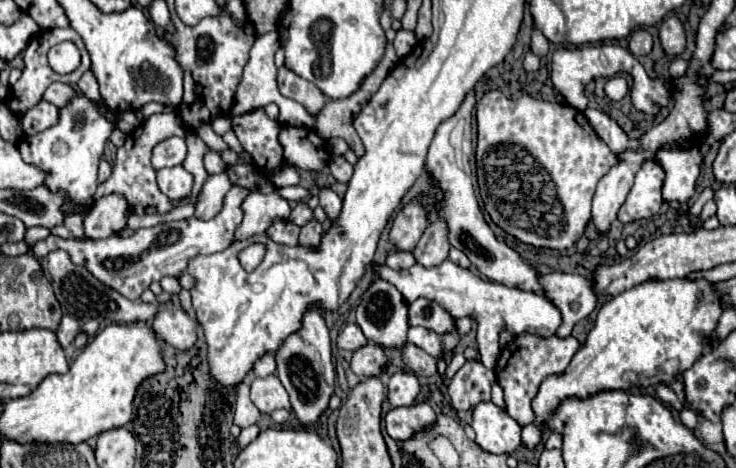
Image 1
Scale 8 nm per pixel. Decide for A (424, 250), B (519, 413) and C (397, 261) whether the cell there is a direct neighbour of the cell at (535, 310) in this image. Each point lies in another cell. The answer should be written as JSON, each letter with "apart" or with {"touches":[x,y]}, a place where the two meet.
{"A":{"touches":[432,266]},"B":{"touches":[534,334]},"C":{"touches":[399,268]}}

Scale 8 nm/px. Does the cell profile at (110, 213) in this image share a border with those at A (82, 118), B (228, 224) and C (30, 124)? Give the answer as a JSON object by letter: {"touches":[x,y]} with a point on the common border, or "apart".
{"A":{"touches":[84,220]},"B":{"touches":[105,238]},"C":"apart"}

